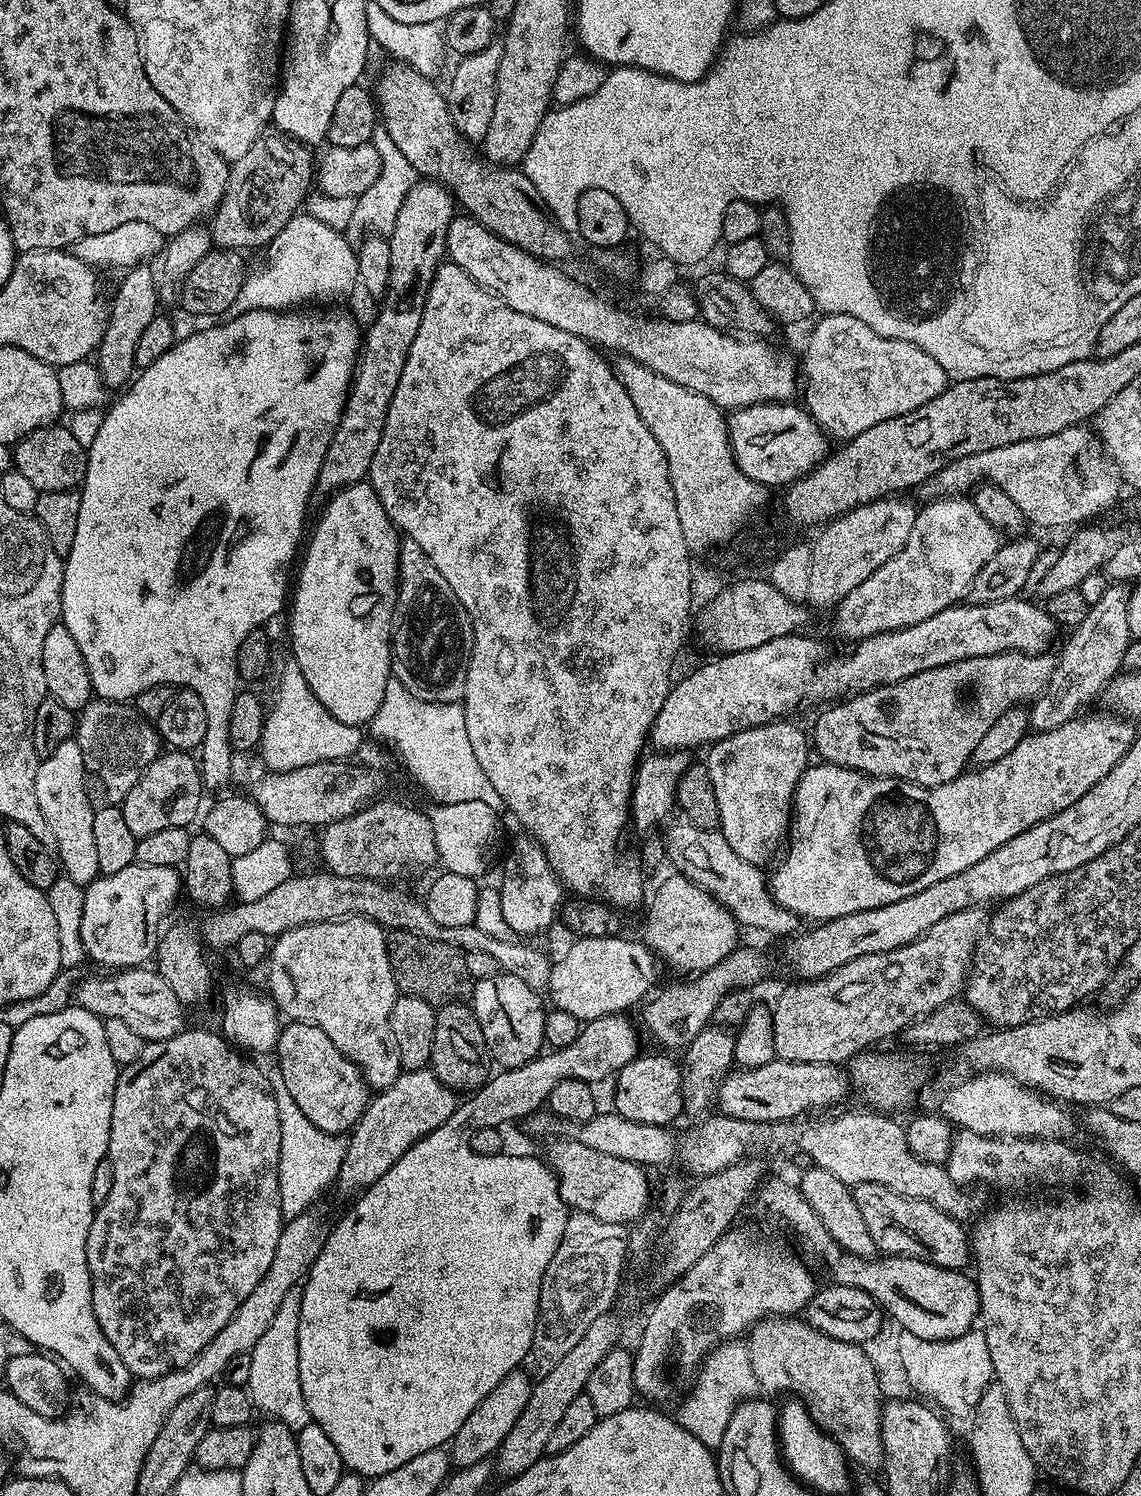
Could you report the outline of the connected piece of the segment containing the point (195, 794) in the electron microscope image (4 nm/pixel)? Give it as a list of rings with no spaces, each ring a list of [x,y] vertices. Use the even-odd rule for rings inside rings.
[[[164,750],[145,770],[138,782],[122,802],[126,826],[137,838],[167,830],[169,826],[188,828],[191,820],[201,815],[200,795],[205,795],[204,781],[200,779],[200,766],[192,752]]]

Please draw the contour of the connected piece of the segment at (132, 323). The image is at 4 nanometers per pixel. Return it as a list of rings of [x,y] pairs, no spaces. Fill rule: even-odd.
[[[148,266],[127,269],[123,273],[124,281],[116,288],[116,297],[110,300],[108,326],[104,331],[104,338],[98,349],[98,357],[100,356],[100,360],[98,359],[100,376],[109,389],[123,389],[133,379],[134,369],[136,368],[134,350],[137,349],[140,335],[145,332],[146,326],[150,323],[150,318],[158,315],[158,308],[156,308],[156,304],[158,305],[158,276],[157,273],[152,273],[150,269],[151,267]]]

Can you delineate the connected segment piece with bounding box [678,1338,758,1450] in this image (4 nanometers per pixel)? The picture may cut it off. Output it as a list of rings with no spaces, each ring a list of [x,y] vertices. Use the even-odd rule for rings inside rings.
[[[740,1338],[725,1340],[712,1349],[700,1365],[690,1391],[679,1401],[678,1419],[687,1432],[698,1438],[698,1442],[713,1450],[719,1449],[732,1411],[740,1405],[741,1400],[755,1397],[757,1392],[756,1375],[748,1357],[747,1343]]]

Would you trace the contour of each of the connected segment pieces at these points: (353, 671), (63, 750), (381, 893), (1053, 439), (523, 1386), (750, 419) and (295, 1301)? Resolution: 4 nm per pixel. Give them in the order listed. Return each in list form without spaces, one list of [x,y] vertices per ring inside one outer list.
[[[367,482],[352,484],[348,488],[343,488],[341,492],[336,492],[333,496],[327,497],[325,504],[328,505],[321,510],[316,525],[313,528],[311,525],[310,535],[303,545],[302,555],[298,560],[298,571],[294,576],[294,587],[290,592],[290,611],[287,616],[289,615],[288,636],[292,639],[291,659],[298,666],[298,670],[302,670],[302,678],[306,678],[306,682],[310,686],[310,690],[314,690],[318,702],[322,702],[322,706],[326,706],[326,710],[330,714],[334,714],[334,718],[338,718],[338,722],[364,726],[374,718],[378,706],[382,706],[382,694],[386,694],[386,682],[392,676],[392,612],[396,609],[396,590],[400,575],[398,554],[400,553],[402,536],[386,514],[382,502],[378,502],[378,494]]]
[[[75,738],[62,742],[54,754],[43,757],[36,765],[36,777],[34,778],[34,790],[38,794],[38,806],[42,806],[42,818],[46,818],[46,826],[54,830],[54,849],[62,869],[63,875],[68,876],[74,882],[87,886],[101,875],[98,866],[98,849],[94,843],[94,814],[96,808],[88,797],[88,788],[84,785],[86,769],[82,758],[82,746]]]
[[[327,870],[319,871],[313,876],[292,874],[264,898],[255,899],[254,902],[239,901],[223,910],[213,911],[204,928],[202,924],[203,943],[209,949],[212,947],[232,950],[246,934],[266,934],[269,938],[275,938],[286,930],[303,924],[365,916],[367,920],[372,920],[385,930],[413,932],[419,936],[434,938],[438,942],[455,944],[465,954],[490,954],[498,962],[500,971],[514,974],[514,978],[522,978],[522,982],[526,982],[526,986],[531,988],[547,989],[553,961],[548,960],[542,949],[530,945],[532,943],[521,942],[519,939],[516,941],[511,938],[494,938],[494,934],[485,934],[483,930],[478,930],[476,923],[470,926],[438,926],[438,922],[434,922],[434,918],[426,914],[423,899],[419,895],[411,896],[410,893],[395,888],[395,883],[367,880],[357,876],[335,876]]]
[[[1077,426],[1046,438],[994,446],[994,450],[949,460],[938,475],[923,485],[922,492],[928,498],[960,496],[985,482],[1006,490],[1029,525],[1064,528],[1067,524],[1083,525],[1106,511],[1120,496],[1122,477],[1119,468],[1108,459],[1095,431],[1088,426]]]
[[[524,1370],[511,1372],[502,1378],[502,1382],[498,1382],[498,1386],[494,1386],[494,1390],[490,1390],[490,1394],[486,1394],[486,1398],[482,1398],[482,1402],[478,1402],[478,1406],[474,1406],[470,1418],[462,1422],[458,1434],[454,1434],[450,1441],[450,1460],[456,1468],[474,1466],[474,1462],[495,1457],[506,1434],[514,1430],[514,1422],[522,1418],[522,1410],[526,1410],[530,1402],[533,1383],[533,1377],[528,1377]]]
[[[796,402],[751,404],[737,408],[727,417],[727,422],[730,446],[738,468],[746,478],[772,490],[793,484],[801,476],[813,472],[830,452],[830,440],[824,429],[807,408]]]
[[[297,1286],[282,1298],[269,1328],[252,1347],[250,1358],[250,1378],[247,1382],[248,1396],[257,1413],[265,1412],[265,1417],[285,1424],[291,1432],[301,1432],[312,1423],[312,1415],[302,1398],[302,1386],[298,1378],[298,1318],[302,1314],[303,1287]]]

